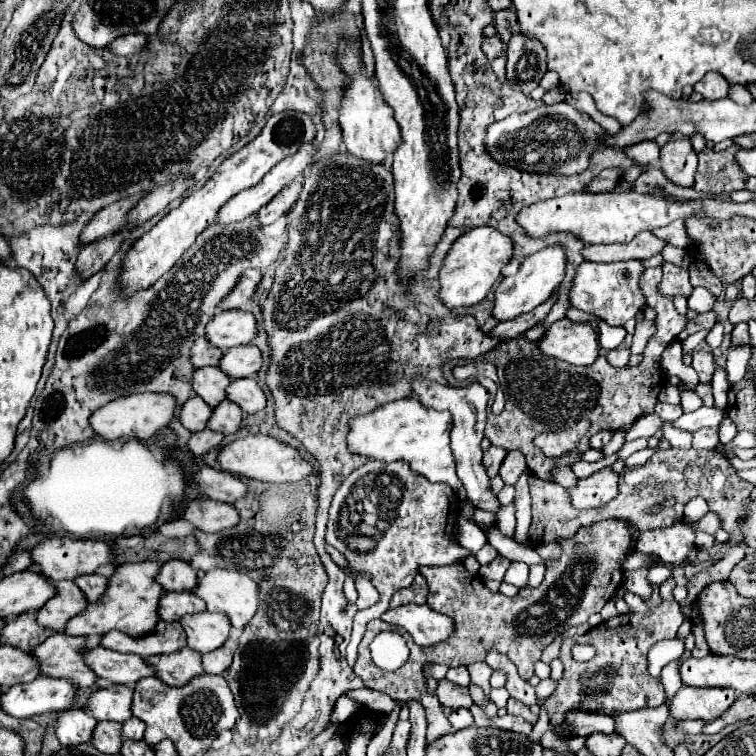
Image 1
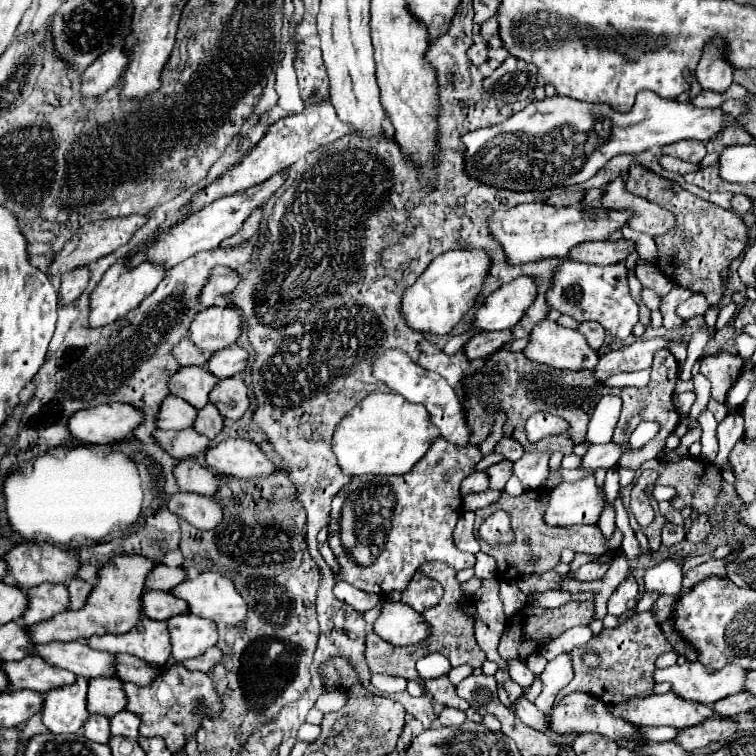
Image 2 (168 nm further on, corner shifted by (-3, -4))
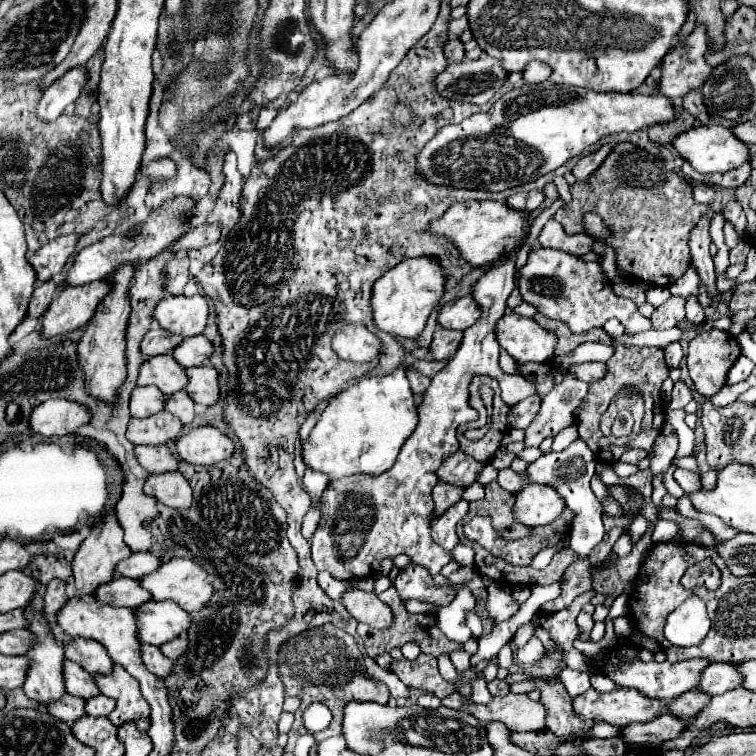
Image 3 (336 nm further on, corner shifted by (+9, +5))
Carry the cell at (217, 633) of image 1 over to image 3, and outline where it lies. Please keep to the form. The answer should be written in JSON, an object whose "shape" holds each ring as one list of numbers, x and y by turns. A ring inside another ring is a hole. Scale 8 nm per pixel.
{"shape":[[148,600,134,608,140,642,160,646,180,634,186,634,190,626,190,614,184,612,176,602]]}

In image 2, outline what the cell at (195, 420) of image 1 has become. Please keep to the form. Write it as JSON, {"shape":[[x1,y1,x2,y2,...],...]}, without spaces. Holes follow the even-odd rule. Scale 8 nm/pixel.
{"shape":[[166,397,162,407,160,407,160,419,158,419,158,429,190,429,196,423,196,413,198,409,188,405,188,401,180,397]]}

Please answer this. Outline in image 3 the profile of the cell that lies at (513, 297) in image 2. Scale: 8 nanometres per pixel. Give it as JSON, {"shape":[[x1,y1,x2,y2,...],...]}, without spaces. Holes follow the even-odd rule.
{"shape":[[472,294,446,302,438,312,438,324,448,330,466,330,480,316,480,308,474,304]]}

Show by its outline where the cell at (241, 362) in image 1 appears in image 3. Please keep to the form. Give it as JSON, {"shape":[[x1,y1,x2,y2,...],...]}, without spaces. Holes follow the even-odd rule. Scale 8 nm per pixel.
{"shape":[[200,334,200,336,184,338,184,340,172,350,172,356,180,362,182,368,206,364,206,362,210,360,210,354,212,354,212,344,210,344,202,334]]}

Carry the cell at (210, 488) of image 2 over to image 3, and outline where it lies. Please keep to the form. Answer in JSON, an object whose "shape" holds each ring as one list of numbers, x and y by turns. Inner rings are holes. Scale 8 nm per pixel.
{"shape":[[162,444,160,446,136,446,134,454,136,454,140,466,150,474,168,472,168,470,178,468,176,456,172,456,168,446,162,446]]}

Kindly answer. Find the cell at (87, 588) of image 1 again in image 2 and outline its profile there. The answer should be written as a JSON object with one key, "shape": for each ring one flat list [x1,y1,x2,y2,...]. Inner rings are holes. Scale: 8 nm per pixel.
{"shape":[[72,579,68,583,68,591,70,591,70,609,82,609,84,601,88,599,88,593,92,591,92,585,82,581,82,579]]}

